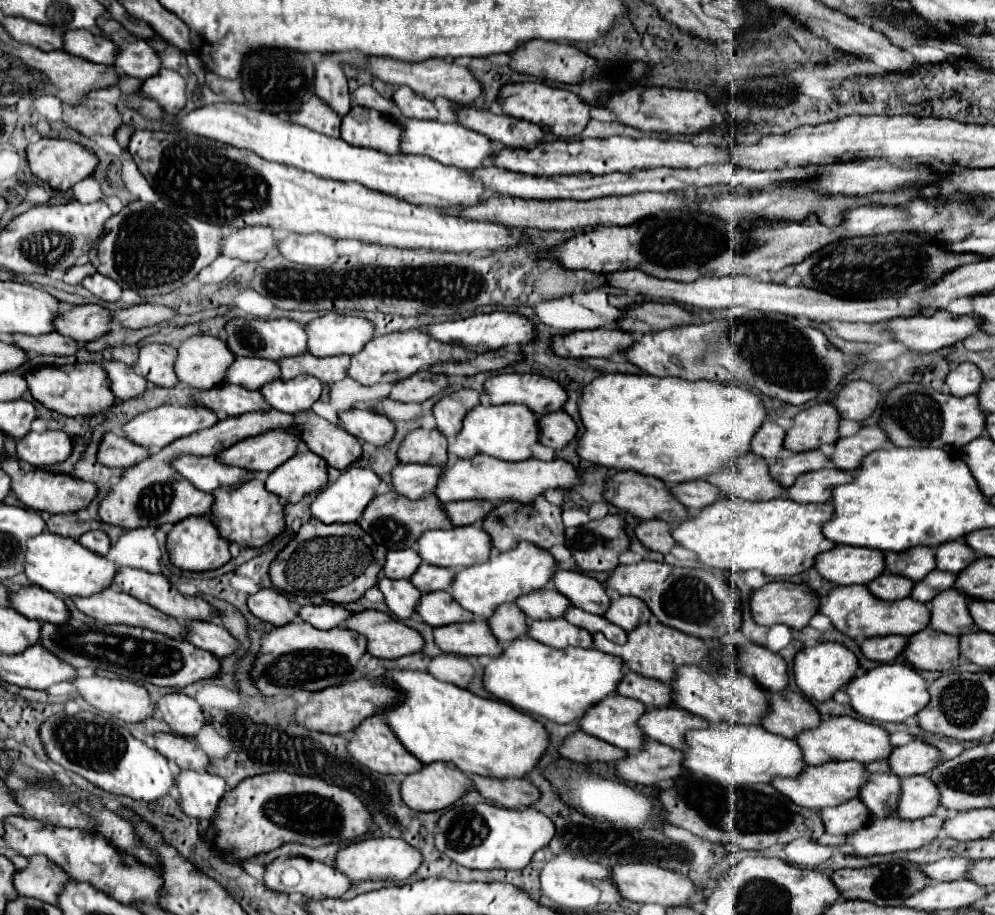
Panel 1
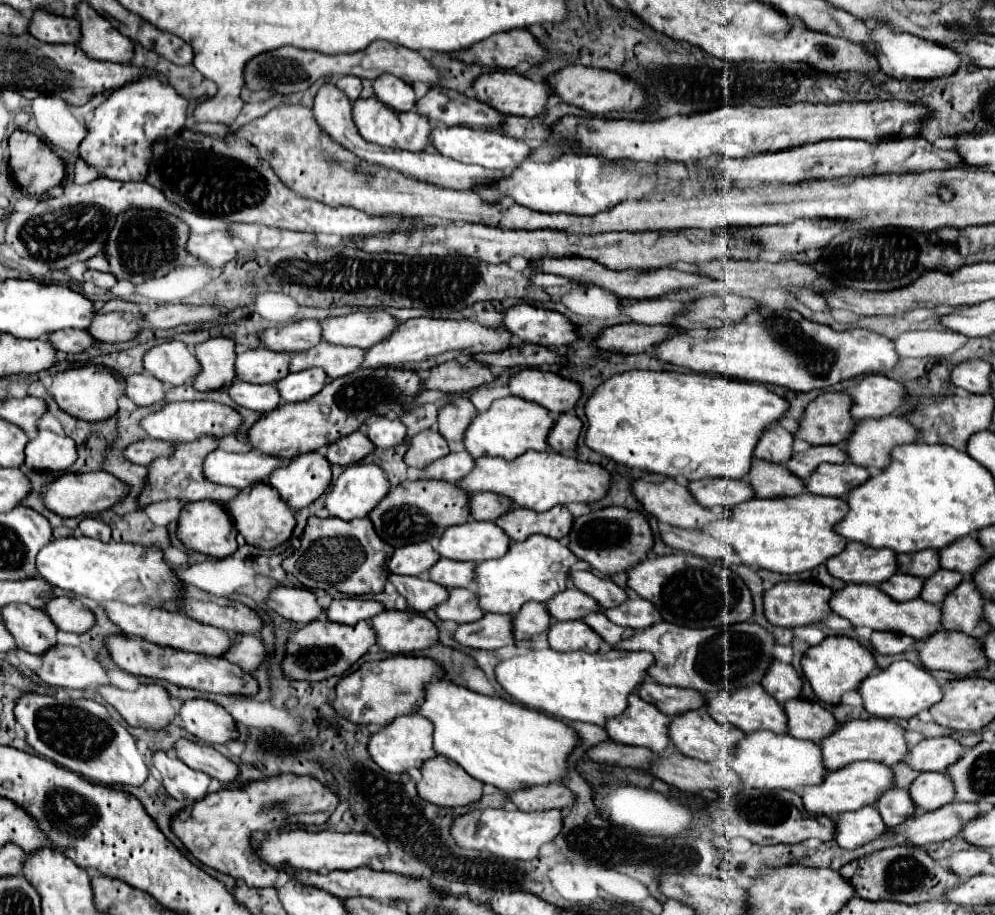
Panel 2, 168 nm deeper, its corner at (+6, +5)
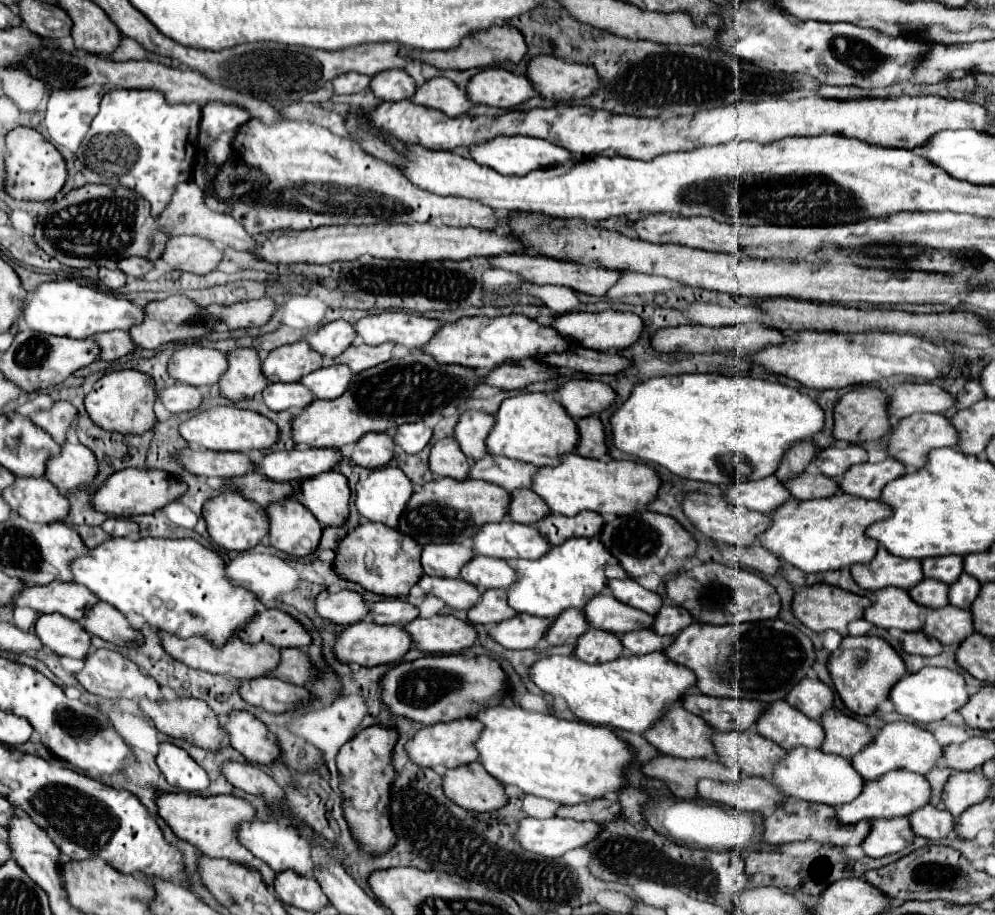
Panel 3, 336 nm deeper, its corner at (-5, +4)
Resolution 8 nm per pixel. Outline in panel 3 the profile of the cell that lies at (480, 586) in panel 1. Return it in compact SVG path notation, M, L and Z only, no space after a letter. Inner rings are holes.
M571 538L565 544L555 546L539 560L511 560L519 580L507 590L509 604L517 612L541 618L555 618L567 608L583 608L591 598L607 588L605 568L609 564L617 562L597 538Z

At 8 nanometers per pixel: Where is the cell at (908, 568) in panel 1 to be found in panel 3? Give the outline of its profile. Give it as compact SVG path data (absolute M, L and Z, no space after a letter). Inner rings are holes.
M943 556L943 558L923 560L925 578L953 584L961 572L963 572L963 556Z

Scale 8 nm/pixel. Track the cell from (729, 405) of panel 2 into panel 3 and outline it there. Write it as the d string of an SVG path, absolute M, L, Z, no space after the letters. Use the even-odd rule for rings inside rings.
M681 374L651 378L635 386L629 400L611 416L611 426L613 442L619 450L665 466L681 478L727 486L775 474L783 454L795 442L813 442L813 436L823 430L825 412L807 394L779 382L751 376Z

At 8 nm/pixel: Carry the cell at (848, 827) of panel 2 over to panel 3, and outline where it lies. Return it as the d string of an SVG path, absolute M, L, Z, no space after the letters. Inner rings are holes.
M891 818L891 820L873 820L871 834L863 840L863 850L871 858L881 858L887 854L895 854L911 846L915 834L907 818Z

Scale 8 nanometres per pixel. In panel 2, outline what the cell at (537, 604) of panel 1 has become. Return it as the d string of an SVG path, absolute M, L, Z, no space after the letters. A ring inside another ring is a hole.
M568 587L564 593L560 591L546 601L546 611L550 613L552 619L566 621L566 619L582 619L592 611L600 611L600 607L592 597L584 595L574 587Z

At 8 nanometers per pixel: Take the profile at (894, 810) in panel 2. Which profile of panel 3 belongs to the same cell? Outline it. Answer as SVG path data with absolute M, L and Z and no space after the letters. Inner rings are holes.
M931 804L913 812L909 822L911 822L913 832L927 840L943 840L949 834L953 834L953 830L955 830L953 814L947 810L937 810Z

